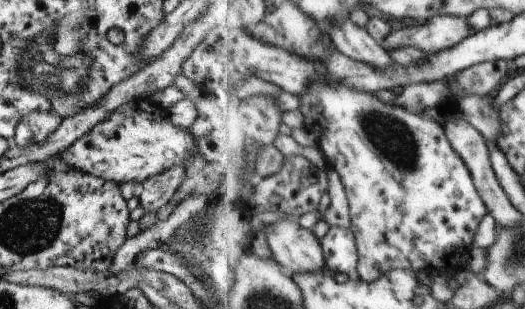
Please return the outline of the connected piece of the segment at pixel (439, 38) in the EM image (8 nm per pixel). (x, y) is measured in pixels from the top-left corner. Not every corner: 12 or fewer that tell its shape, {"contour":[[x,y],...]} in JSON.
{"contour":[[440,16],[394,31],[385,48],[423,49],[458,47],[472,34],[469,18]]}

